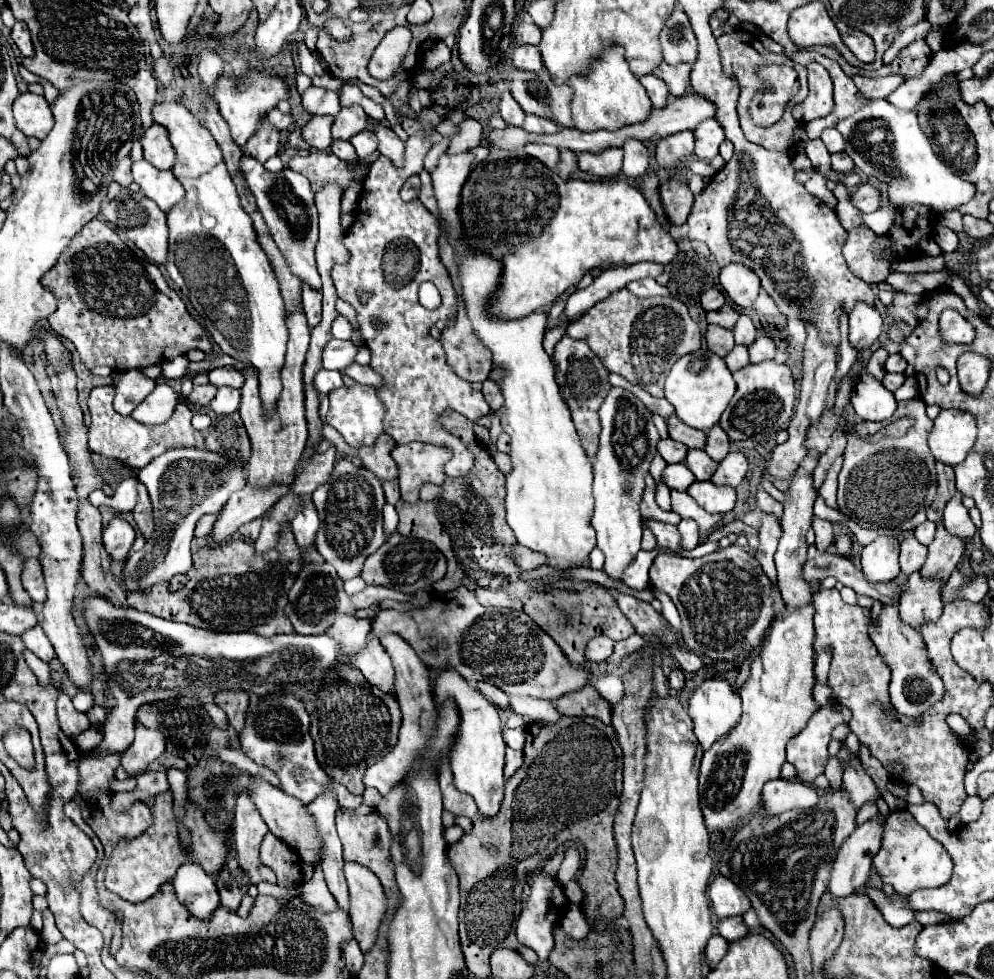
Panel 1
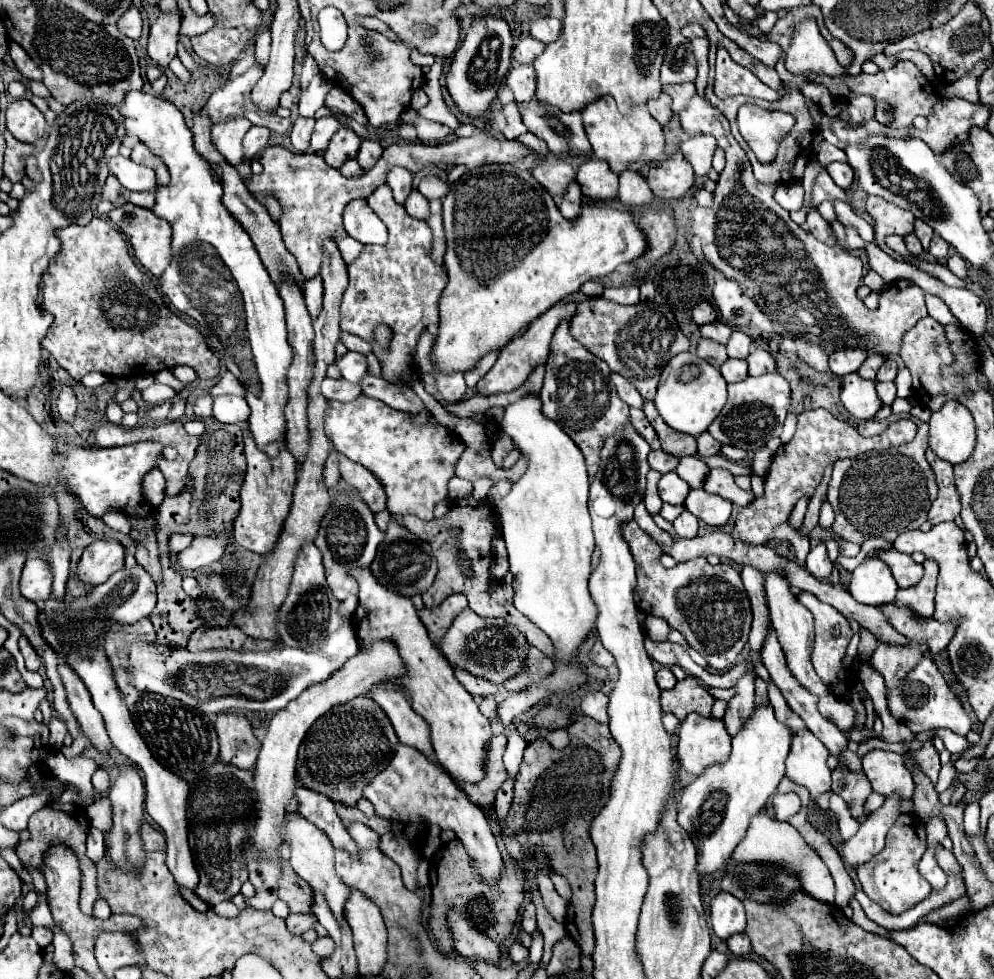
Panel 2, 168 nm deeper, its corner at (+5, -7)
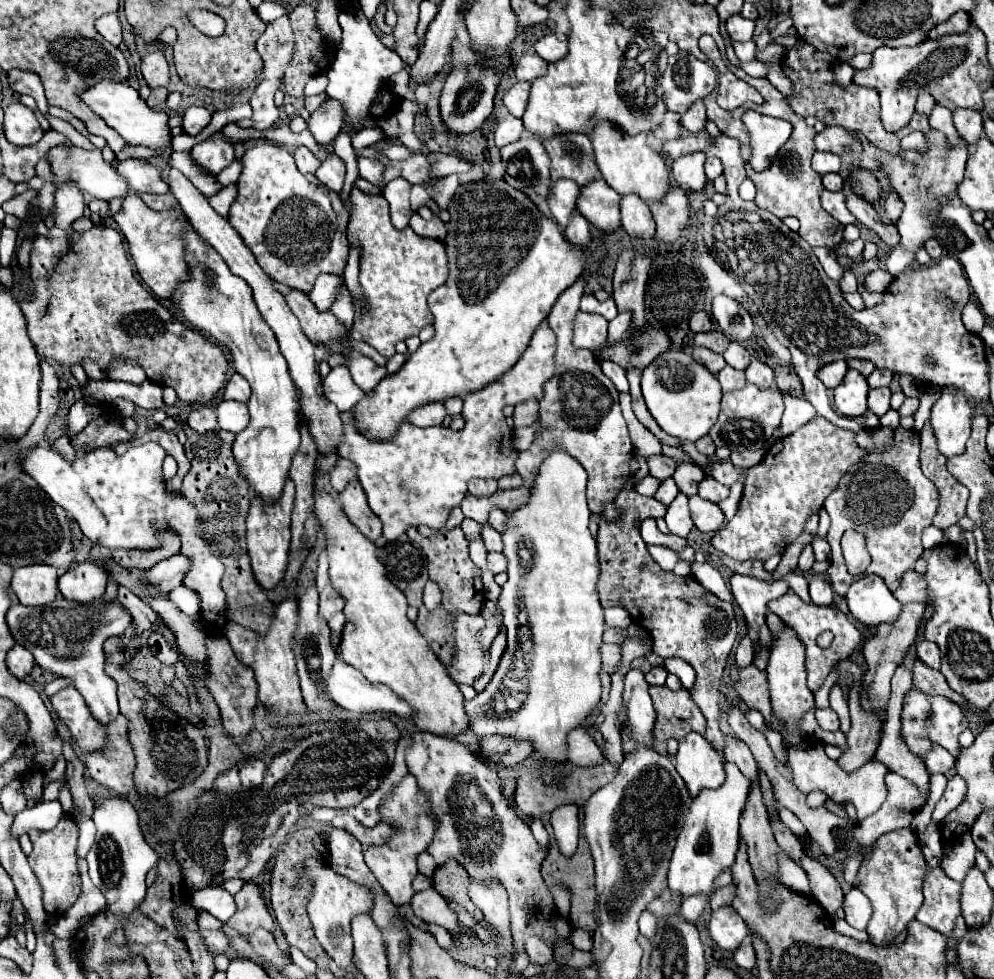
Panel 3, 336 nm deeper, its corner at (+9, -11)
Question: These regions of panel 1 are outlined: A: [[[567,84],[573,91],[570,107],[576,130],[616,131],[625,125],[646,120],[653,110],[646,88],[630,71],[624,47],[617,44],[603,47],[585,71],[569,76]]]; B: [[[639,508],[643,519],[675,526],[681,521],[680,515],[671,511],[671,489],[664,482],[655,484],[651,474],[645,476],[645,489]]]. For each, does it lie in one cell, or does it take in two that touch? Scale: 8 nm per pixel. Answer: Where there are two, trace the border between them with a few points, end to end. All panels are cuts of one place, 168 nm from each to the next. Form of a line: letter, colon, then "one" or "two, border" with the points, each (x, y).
A: one
B: two, border (656, 484), (654, 486), (654, 500), (663, 509), (670, 510)

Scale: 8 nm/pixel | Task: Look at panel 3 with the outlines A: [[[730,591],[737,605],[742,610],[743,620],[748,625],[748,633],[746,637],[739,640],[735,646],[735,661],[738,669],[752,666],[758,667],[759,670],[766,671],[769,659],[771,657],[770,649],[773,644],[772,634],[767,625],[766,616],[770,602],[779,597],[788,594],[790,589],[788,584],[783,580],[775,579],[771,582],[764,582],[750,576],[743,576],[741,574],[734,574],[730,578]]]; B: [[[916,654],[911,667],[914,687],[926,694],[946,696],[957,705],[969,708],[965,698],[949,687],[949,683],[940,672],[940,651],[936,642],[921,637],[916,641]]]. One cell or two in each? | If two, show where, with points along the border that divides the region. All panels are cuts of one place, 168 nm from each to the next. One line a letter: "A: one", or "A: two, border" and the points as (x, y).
A: two, border (746, 637), (756, 648), (753, 658), (754, 664)
B: two, border (917, 656), (926, 665), (939, 670)

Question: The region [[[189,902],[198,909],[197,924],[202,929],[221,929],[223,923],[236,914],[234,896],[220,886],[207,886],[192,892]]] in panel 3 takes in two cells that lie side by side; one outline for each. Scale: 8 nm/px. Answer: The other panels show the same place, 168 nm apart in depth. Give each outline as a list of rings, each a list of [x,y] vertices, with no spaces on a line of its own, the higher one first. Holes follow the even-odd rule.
[[[207,886],[189,894],[189,902],[198,911],[206,910],[221,923],[227,923],[236,914],[234,896],[220,886]]]
[[[206,910],[198,911],[197,924],[199,928],[213,930],[221,929],[223,923],[217,918],[214,918],[212,914],[209,914]]]

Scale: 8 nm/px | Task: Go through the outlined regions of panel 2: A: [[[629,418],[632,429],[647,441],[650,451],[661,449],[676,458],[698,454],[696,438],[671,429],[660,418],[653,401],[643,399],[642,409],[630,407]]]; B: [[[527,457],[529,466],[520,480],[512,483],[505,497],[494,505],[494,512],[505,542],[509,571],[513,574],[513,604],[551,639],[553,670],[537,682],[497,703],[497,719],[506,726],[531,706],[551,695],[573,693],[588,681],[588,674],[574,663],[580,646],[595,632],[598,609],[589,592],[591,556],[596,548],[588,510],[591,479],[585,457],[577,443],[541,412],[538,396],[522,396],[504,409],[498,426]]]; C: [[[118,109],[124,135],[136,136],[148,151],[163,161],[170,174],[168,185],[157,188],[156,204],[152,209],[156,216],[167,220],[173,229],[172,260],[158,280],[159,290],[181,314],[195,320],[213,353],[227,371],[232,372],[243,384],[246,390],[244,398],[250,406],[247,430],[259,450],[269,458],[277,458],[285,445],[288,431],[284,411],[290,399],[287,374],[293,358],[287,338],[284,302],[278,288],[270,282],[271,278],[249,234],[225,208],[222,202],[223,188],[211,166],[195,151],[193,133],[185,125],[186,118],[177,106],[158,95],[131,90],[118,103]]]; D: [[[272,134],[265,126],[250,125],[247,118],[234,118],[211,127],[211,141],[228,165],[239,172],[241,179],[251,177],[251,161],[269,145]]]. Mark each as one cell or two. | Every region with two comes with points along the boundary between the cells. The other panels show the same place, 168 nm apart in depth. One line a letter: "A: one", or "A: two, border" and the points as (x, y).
A: two, border (642, 409), (644, 417), (650, 423), (658, 438), (660, 448)
B: one
C: one
D: two, border (250, 125), (242, 138), (242, 159), (234, 166)

